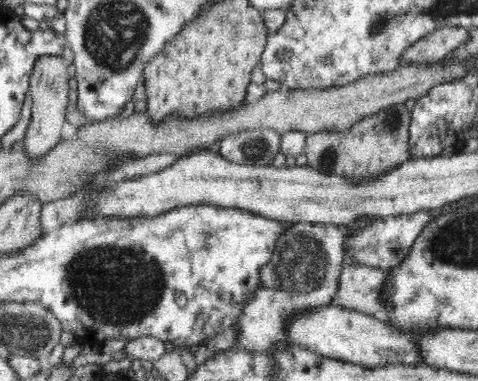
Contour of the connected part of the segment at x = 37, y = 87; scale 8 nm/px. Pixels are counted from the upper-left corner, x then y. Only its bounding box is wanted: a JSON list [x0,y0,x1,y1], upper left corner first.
[23,55,69,159]

